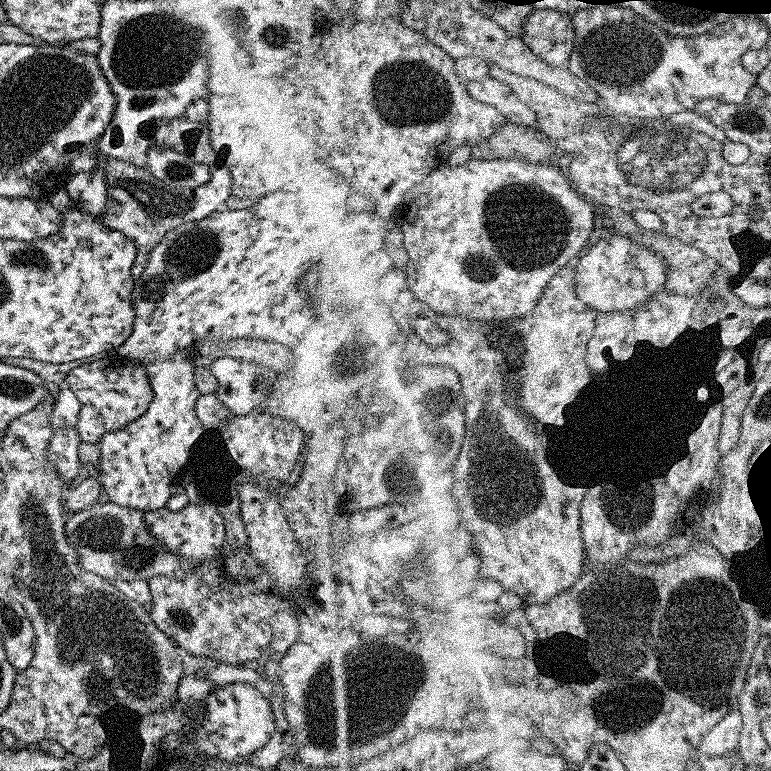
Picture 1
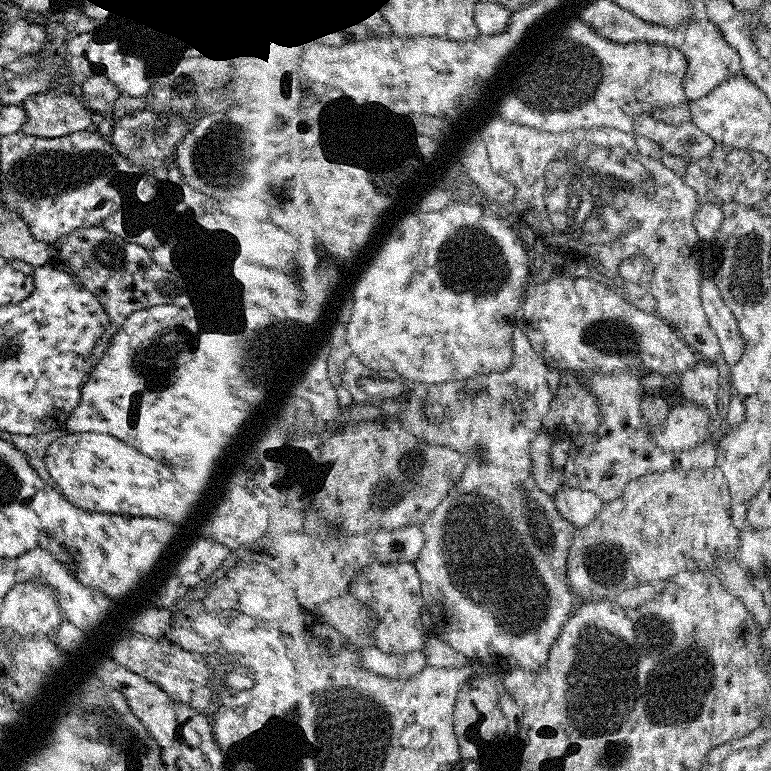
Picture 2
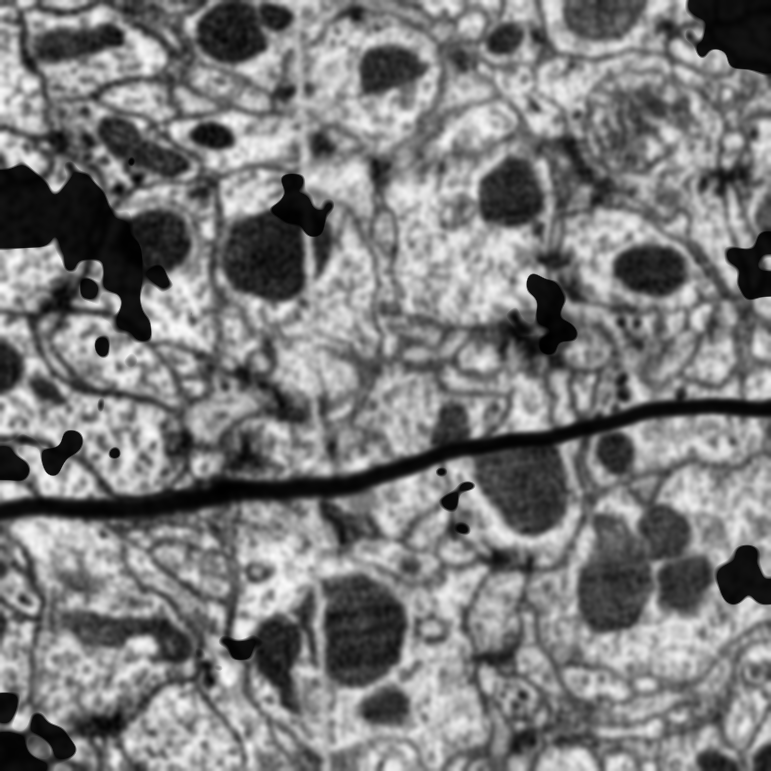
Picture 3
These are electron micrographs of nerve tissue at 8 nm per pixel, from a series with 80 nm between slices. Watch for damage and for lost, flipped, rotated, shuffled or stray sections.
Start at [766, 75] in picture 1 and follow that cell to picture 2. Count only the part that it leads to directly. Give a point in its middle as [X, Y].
[740, 114]

